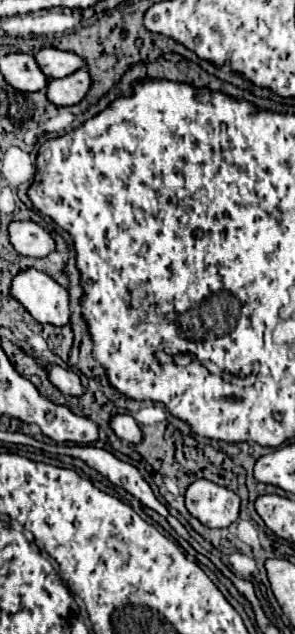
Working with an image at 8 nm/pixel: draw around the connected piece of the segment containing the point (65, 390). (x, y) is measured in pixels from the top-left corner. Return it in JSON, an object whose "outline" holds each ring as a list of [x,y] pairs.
{"outline":[[[46,364],[46,374],[48,380],[62,392],[62,394],[70,394],[70,396],[80,396],[84,392],[78,374],[74,374],[72,370],[64,370],[56,364]]]}

